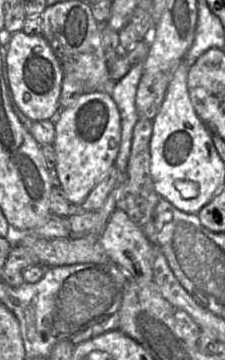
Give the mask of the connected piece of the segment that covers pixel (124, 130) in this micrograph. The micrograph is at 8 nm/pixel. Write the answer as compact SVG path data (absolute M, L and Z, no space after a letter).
M143 61L133 65L130 70L113 86L110 96L117 105L120 114L121 140L114 167L125 172L129 159L133 128L139 117L135 108L135 96L141 76Z

